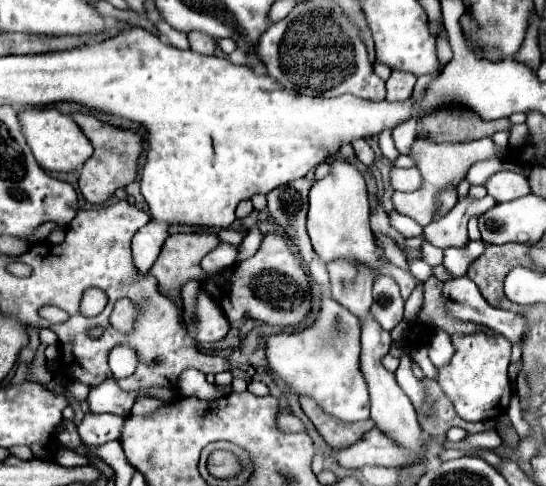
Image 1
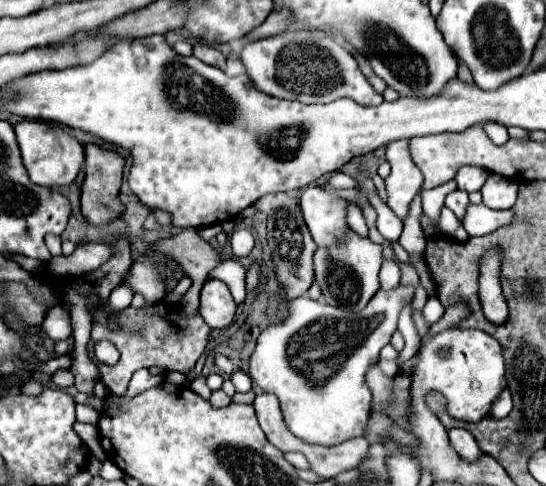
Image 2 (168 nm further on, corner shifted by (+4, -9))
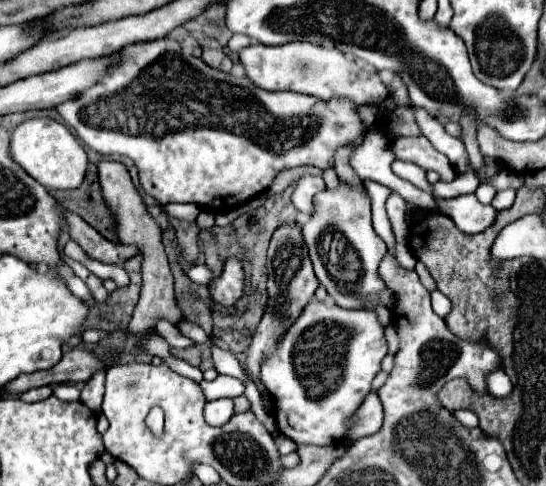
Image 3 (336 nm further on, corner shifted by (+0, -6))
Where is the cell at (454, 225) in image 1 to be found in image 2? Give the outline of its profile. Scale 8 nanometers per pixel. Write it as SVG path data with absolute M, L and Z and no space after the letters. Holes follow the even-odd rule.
M456 189L454 193L450 193L450 195L446 197L446 207L456 213L456 217L458 217L460 223L464 221L464 213L466 213L468 205L470 205L468 193L464 193L464 191L460 191L460 189Z

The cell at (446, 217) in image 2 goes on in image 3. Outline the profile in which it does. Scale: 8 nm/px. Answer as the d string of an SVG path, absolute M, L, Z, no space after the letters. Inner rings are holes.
M394 160L394 162L392 162L392 170L394 170L396 176L400 176L400 178L412 182L414 186L426 190L426 192L433 196L435 201L439 200L438 197L432 194L432 186L430 182L426 180L426 170L424 170L424 168L418 168L414 162L410 164L410 162L404 162L404 160Z

